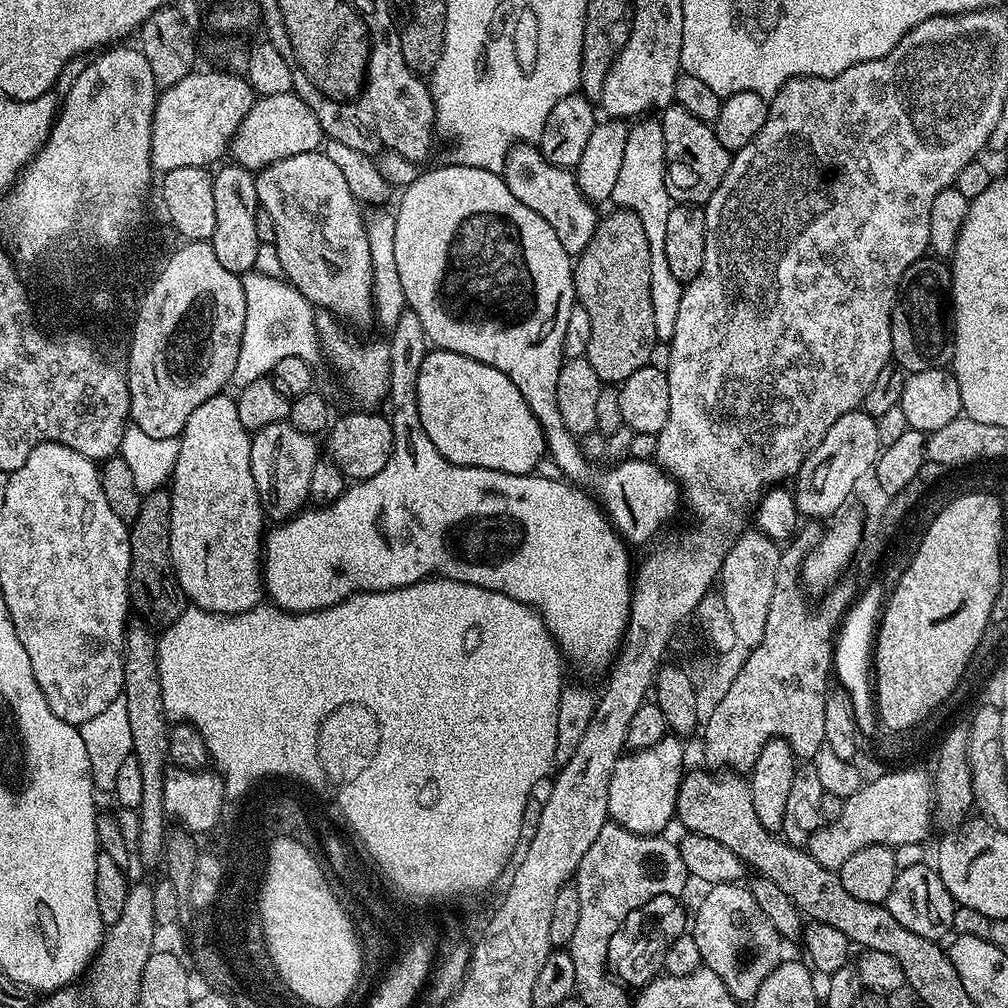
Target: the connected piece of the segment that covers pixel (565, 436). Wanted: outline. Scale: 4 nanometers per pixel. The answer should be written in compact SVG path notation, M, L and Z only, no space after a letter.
M449 162L449 164L442 165L441 168L432 168L429 172L422 173L421 176L419 173L401 192L404 193L400 196L400 205L394 208L396 218L394 259L398 265L398 274L402 277L402 290L406 290L408 308L414 314L418 314L418 322L422 322L422 330L426 330L429 345L435 346L441 352L453 352L462 354L466 358L474 358L478 362L482 362L486 366L494 366L494 370L506 374L506 378L510 378L510 382L514 382L514 386L518 386L518 394L522 394L522 398L526 402L526 406L530 406L534 418L538 418L544 431L544 446L547 455L550 460L552 456L557 470L561 472L557 473L569 481L584 482L580 480L587 478L590 461L582 454L579 439L573 436L570 430L566 430L566 422L562 422L562 414L558 410L558 370L565 361L562 338L566 338L566 322L570 318L572 305L577 303L576 287L572 281L573 257L569 256L566 250L562 250L562 242L558 242L558 234L554 234L554 230L550 230L550 226L546 222L542 222L542 218L538 218L538 214L534 214L534 210L530 210L530 206L522 206L522 202L518 202L518 198L514 198L514 194L510 194L510 186L506 186L504 177L499 172Z

